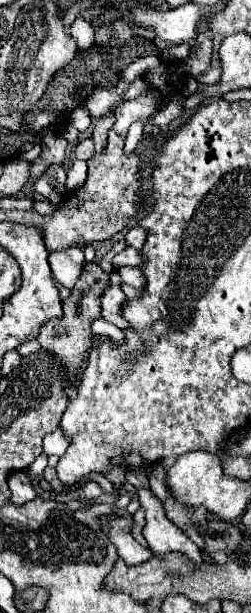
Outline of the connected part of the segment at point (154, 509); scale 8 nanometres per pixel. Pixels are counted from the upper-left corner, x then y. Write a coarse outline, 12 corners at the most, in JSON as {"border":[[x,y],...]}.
{"border":[[150,489],[146,509],[142,535],[152,553],[180,553],[200,567],[198,545],[170,519]]}

